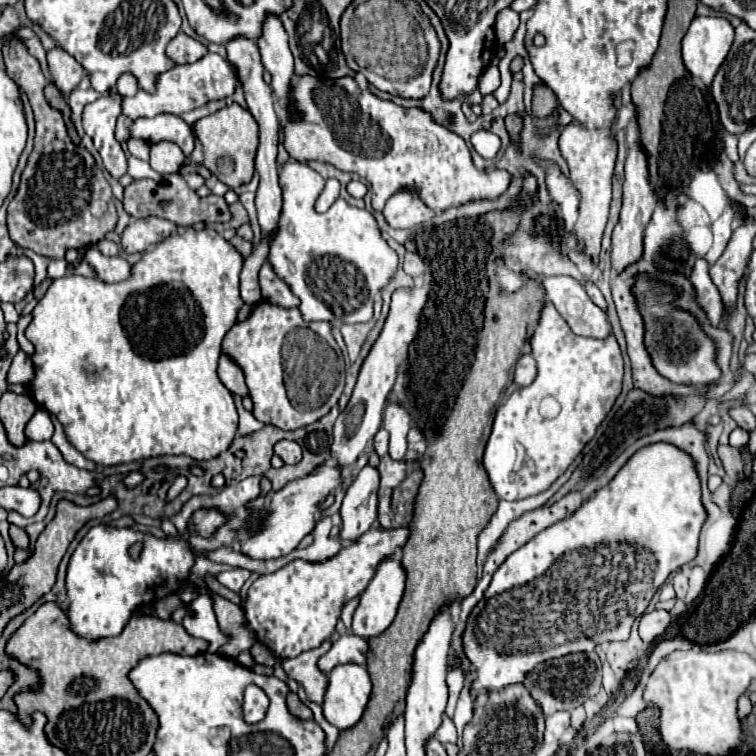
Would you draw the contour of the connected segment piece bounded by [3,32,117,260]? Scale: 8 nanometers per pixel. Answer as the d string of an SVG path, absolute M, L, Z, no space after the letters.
M15 32L3 38L3 62L7 74L27 94L37 124L33 152L29 154L27 166L21 174L19 190L9 202L9 236L17 246L29 248L49 260L65 258L67 250L79 250L83 246L97 244L107 232L115 228L117 212L111 186L97 168L91 152L71 142L63 114L51 108L43 96L47 80L41 72L39 60L27 52L27 46Z

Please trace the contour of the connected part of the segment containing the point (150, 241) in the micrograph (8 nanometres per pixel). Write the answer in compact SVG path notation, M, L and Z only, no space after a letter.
M141 218L131 222L123 234L121 234L121 246L127 254L133 252L145 252L149 250L149 246L169 238L173 232L177 230L177 226L165 218Z

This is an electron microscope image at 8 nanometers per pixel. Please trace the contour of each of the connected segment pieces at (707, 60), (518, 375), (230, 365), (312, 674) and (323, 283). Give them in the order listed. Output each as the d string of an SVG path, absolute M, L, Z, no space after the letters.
M695 16L683 38L683 62L693 78L711 86L719 66L729 54L733 28L719 16Z
M531 354L519 358L517 362L517 370L515 370L515 384L517 386L529 386L529 382L533 382L533 378L537 376L537 362Z
M221 352L219 356L219 378L221 382L233 392L233 394L239 394L239 396L245 396L247 394L247 386L245 386L245 376L243 376L243 370L237 366L237 362L233 362L233 358L229 358L225 352Z
M325 640L319 648L301 652L295 658L283 658L283 668L289 674L289 678L297 680L299 684L303 684L307 698L313 702L323 702L325 690L327 690L327 676L321 674L321 670L317 670L317 658L321 658L321 654L325 654L325 650L329 650L329 646L333 644L333 640Z
M287 160L279 166L279 182L283 190L283 208L279 226L273 234L269 234L269 256L267 262L273 266L277 276L291 288L291 292L301 300L299 312L309 320L323 320L333 324L335 328L343 324L369 322L373 316L375 296L391 282L397 272L397 254L389 248L385 238L379 232L375 218L357 206L347 204L343 198L335 200L335 204L319 214L313 204L321 194L325 180L307 164L297 160Z

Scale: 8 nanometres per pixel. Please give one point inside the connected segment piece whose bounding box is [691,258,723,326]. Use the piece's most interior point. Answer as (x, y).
(707, 296)

